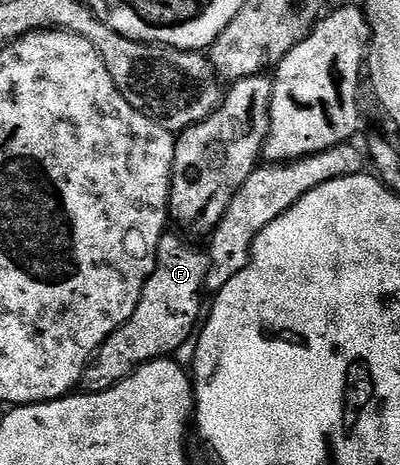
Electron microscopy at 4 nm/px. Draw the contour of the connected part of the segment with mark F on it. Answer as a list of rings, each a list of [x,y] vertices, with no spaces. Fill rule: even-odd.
[[[164,233],[159,241],[155,253],[155,271],[141,292],[137,308],[133,308],[133,316],[129,316],[124,326],[117,328],[117,332],[105,339],[97,351],[97,360],[92,361],[83,371],[81,386],[86,393],[105,392],[140,370],[146,362],[178,355],[178,350],[187,341],[192,341],[205,314],[203,294],[207,290],[209,258],[193,243],[186,242],[191,240],[182,233],[171,233]]]

